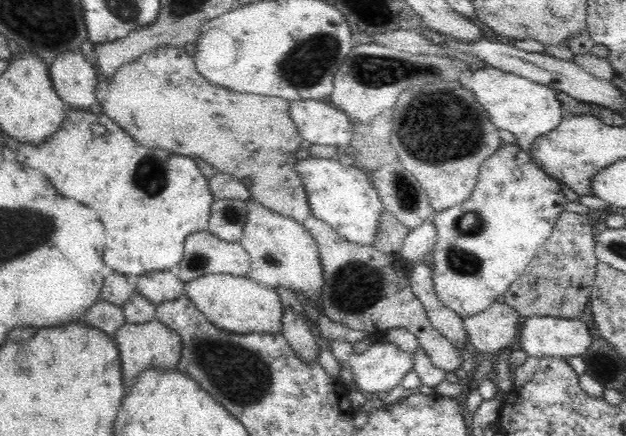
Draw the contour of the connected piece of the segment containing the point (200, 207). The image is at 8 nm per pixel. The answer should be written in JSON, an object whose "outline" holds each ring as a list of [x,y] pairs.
{"outline":[[[70,108],[66,116],[60,129],[58,129],[52,137],[48,137],[44,143],[40,143],[40,145],[21,143],[16,153],[16,160],[22,165],[44,171],[44,173],[50,177],[49,180],[52,181],[52,185],[56,187],[56,191],[58,191],[62,197],[76,199],[76,201],[80,201],[82,205],[88,205],[88,207],[92,207],[92,209],[98,213],[100,221],[102,221],[104,227],[106,227],[106,245],[104,245],[103,253],[108,271],[126,276],[140,276],[144,275],[144,273],[148,273],[148,271],[175,270],[175,266],[178,265],[178,263],[182,261],[182,257],[184,257],[184,243],[186,243],[186,237],[188,237],[190,233],[206,230],[208,227],[211,216],[211,205],[215,198],[209,188],[209,179],[200,172],[198,165],[191,157],[178,157],[178,155],[172,155],[172,153],[168,153],[168,151],[146,149],[146,147],[138,145],[132,137],[128,137],[128,135],[103,112],[90,113],[86,109]]]}

